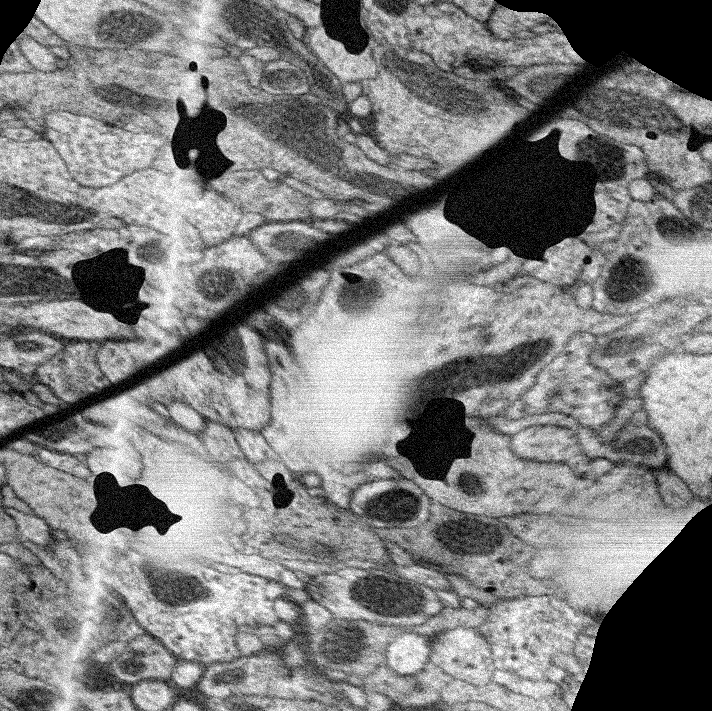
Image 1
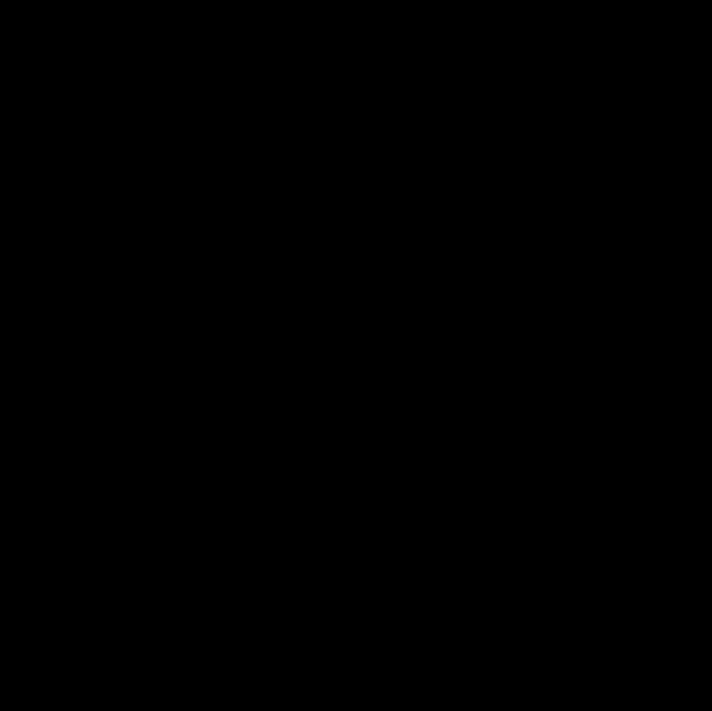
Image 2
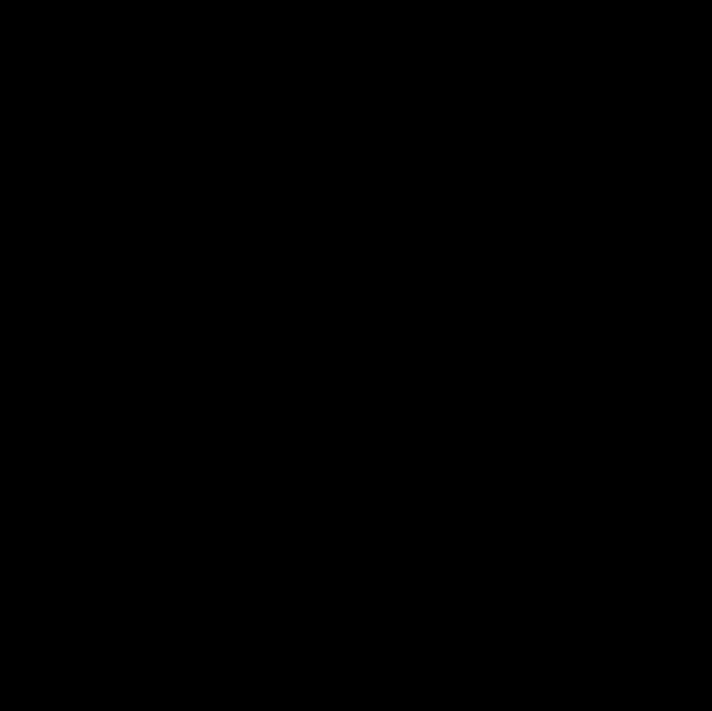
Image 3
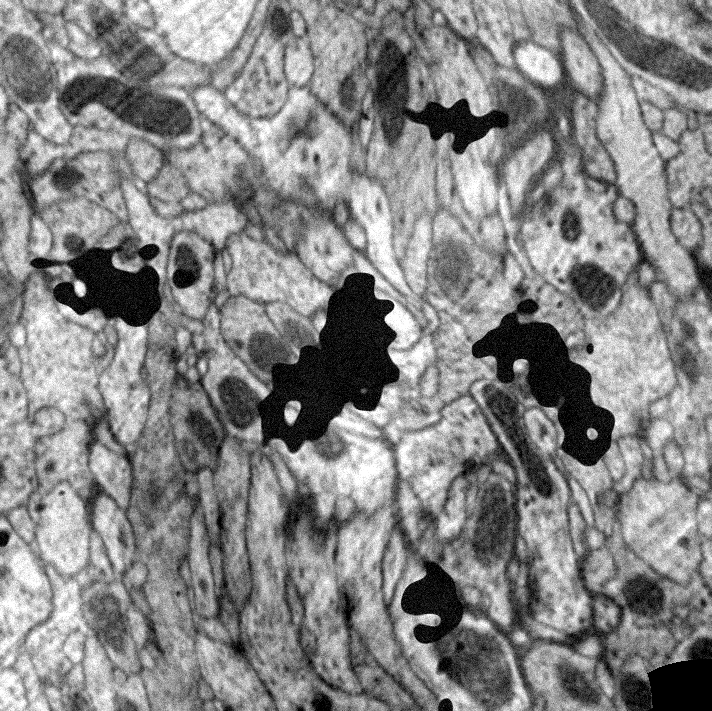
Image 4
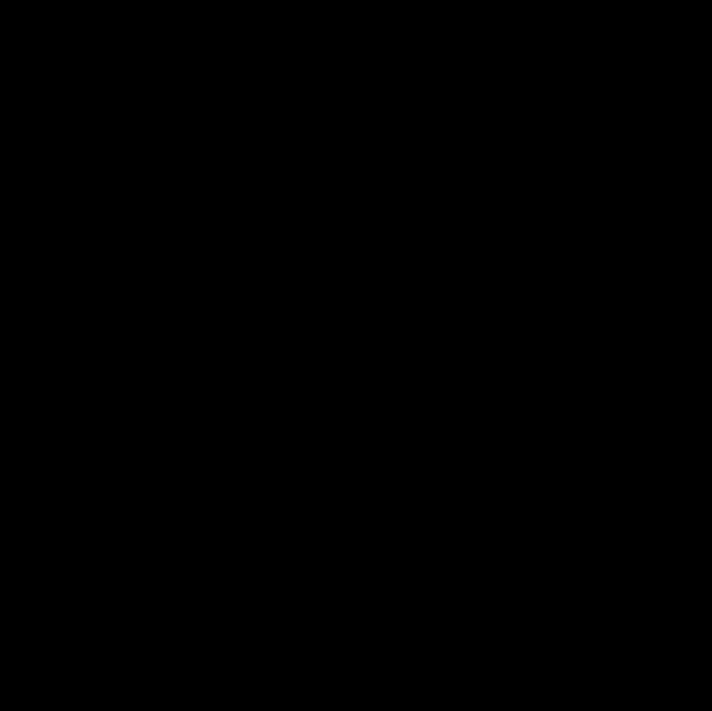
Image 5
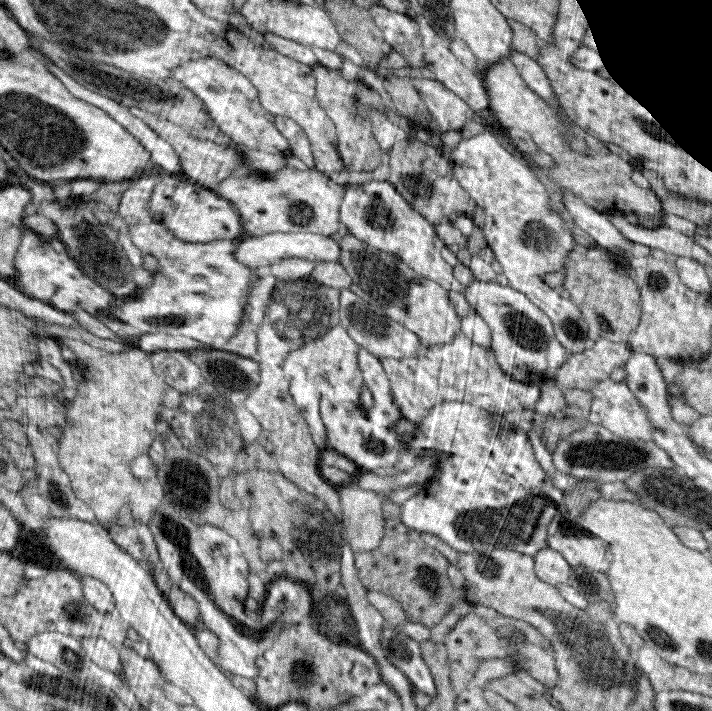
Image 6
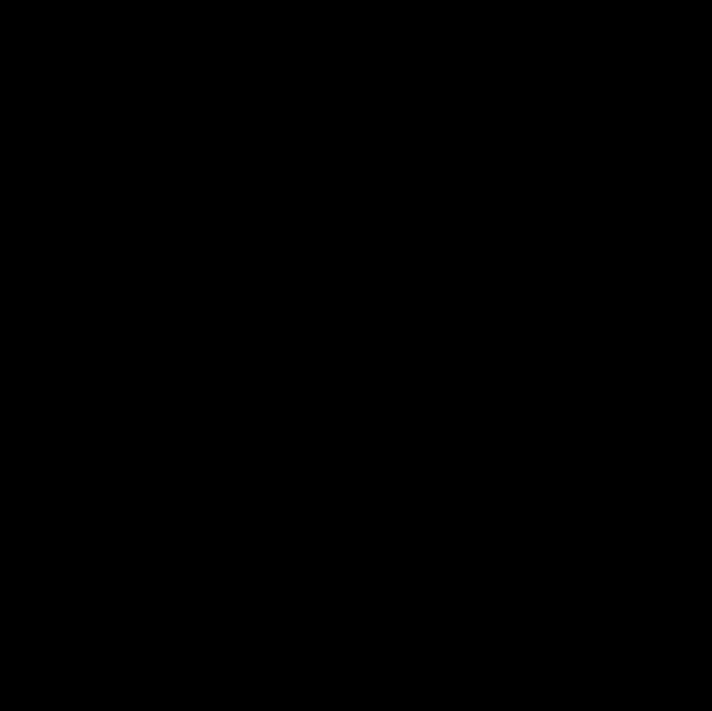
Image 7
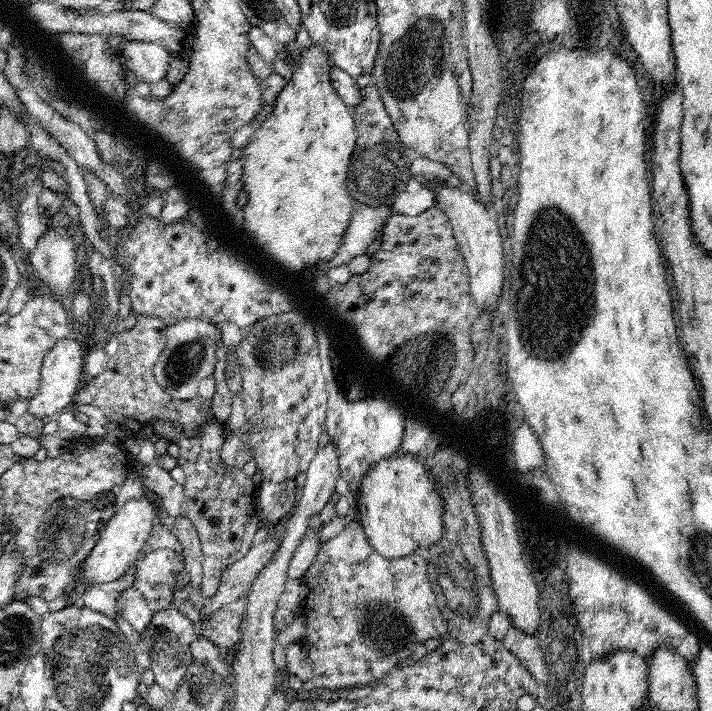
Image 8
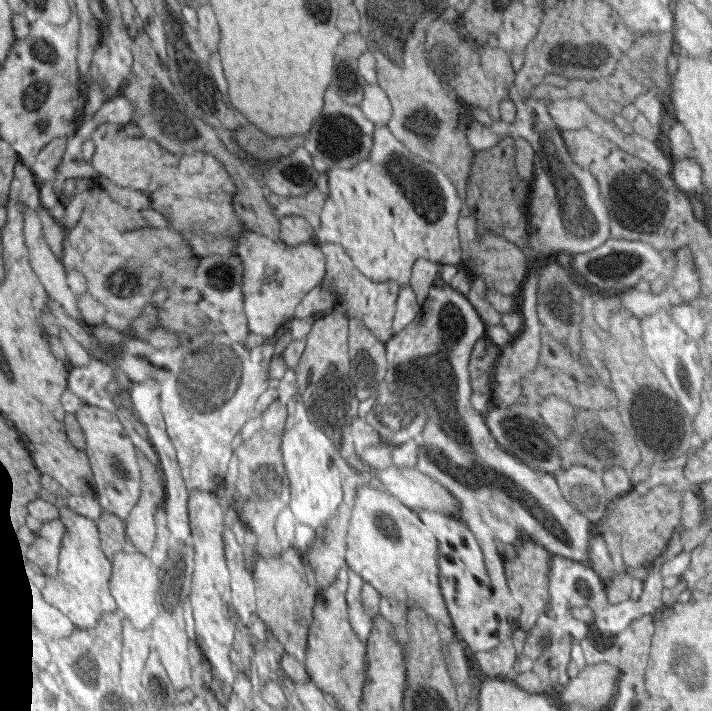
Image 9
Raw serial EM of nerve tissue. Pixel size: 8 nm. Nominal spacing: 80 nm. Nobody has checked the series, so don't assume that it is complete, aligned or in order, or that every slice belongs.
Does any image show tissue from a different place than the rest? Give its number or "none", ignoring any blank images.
8

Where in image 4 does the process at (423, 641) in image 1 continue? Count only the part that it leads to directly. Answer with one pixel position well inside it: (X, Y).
(534, 62)

